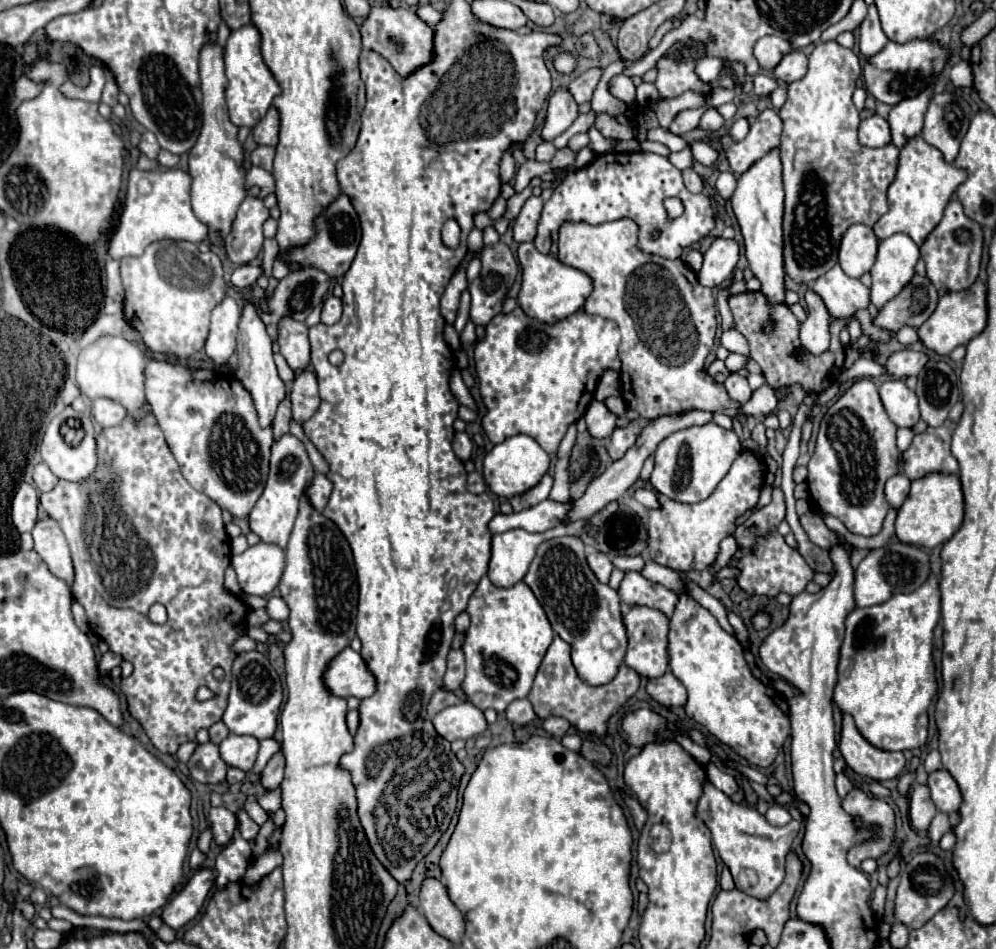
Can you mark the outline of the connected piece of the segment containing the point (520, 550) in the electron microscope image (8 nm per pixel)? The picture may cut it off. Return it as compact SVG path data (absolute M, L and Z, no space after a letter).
M588 519L576 521L575 523L561 524L553 529L545 531L545 533L529 533L523 529L511 529L499 535L493 535L491 539L491 561L489 561L489 579L491 583L495 583L497 587L513 587L515 583L519 583L525 573L527 567L531 563L531 559L535 557L537 547L549 539L566 535L575 535L588 522Z

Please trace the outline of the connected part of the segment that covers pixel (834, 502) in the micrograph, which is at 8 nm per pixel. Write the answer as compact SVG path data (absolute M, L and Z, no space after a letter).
M869 379L853 383L821 419L817 447L807 465L807 487L813 507L841 519L855 535L877 535L889 509L883 493L885 481L899 473L895 431L897 427L887 417L875 383Z

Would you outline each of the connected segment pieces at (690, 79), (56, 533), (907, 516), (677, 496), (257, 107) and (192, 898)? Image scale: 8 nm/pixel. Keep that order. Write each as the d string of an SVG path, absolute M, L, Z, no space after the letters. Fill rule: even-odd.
M689 49L683 51L675 51L671 55L665 55L663 59L657 61L657 69L659 69L659 77L655 81L661 97L677 97L685 91L699 91L699 93L709 93L713 87L723 85L723 87L735 87L735 83L731 81L731 77L727 75L727 71L723 75L719 75L719 79L715 83L703 83L697 75L695 75L695 53ZM675 55L685 55L687 61L685 63L677 63Z
M45 515L37 521L37 525L31 531L35 541L35 551L41 555L41 559L49 565L49 571L61 579L65 579L71 585L73 579L73 563L67 539L57 525L55 519Z
M945 473L925 475L923 479L911 481L911 493L897 513L895 535L901 543L933 549L951 539L951 535L959 529L963 521L963 511L965 511L963 491L957 475L945 475Z
M713 421L675 431L663 439L655 451L655 469L651 473L651 483L655 491L667 495L669 499L675 499L679 503L699 503L715 491L741 451L743 447L735 431L723 429Z
M243 25L241 29L231 31L225 45L225 73L229 79L225 99L231 123L235 123L237 127L255 127L255 123L259 123L259 119L263 119L263 115L267 113L273 97L281 91L277 79L261 57L261 35L255 25Z
M201 869L199 873L195 873L193 879L161 911L163 923L167 923L175 931L187 927L189 921L193 921L199 915L213 887L213 881L215 881L213 869Z

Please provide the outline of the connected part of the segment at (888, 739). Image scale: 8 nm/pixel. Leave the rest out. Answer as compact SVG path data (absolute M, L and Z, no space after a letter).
M931 575L931 579L927 579L927 583L919 589L915 589L913 593L907 595L895 595L889 601L881 603L881 605L873 605L873 607L855 607L847 619L845 619L845 639L843 639L843 647L841 647L841 659L839 659L839 681L835 687L835 695L833 701L837 703L837 707L841 709L841 713L849 713L855 719L855 725L859 729L859 733L877 749L883 751L907 751L907 749L917 749L923 747L927 741L927 727L929 727L929 719L927 719L927 709L937 693L937 681L935 678L935 665L933 665L933 629L941 617L941 609L939 609L939 587L937 587L937 579L935 575Z

